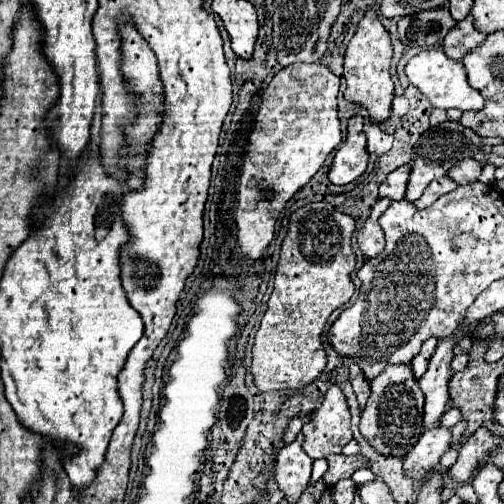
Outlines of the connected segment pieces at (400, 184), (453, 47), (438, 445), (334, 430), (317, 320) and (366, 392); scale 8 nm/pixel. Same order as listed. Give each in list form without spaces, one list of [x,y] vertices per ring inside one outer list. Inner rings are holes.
[[[400,166],[394,172],[388,174],[388,178],[380,184],[380,198],[390,200],[402,200],[404,198],[404,186],[408,184],[408,170],[410,166]]]
[[[466,16],[462,22],[458,22],[444,38],[444,52],[446,56],[450,56],[452,60],[460,60],[464,58],[464,54],[468,54],[468,50],[472,52],[474,46],[478,48],[480,42],[486,40],[486,34],[478,32],[474,28],[474,18]]]
[[[436,426],[420,436],[420,442],[412,448],[412,454],[404,460],[404,476],[422,482],[440,462],[444,452],[450,448],[452,432]]]
[[[334,384],[326,394],[324,394],[324,402],[318,410],[312,412],[312,420],[308,420],[302,428],[304,434],[304,452],[316,460],[316,458],[324,458],[332,452],[342,452],[342,448],[352,440],[352,432],[350,432],[350,410],[346,404],[346,398],[340,390],[338,384]]]
[[[312,202],[304,208],[296,210],[290,216],[288,234],[282,242],[282,252],[274,276],[274,292],[268,300],[268,310],[260,322],[260,328],[254,336],[252,346],[252,366],[250,372],[254,376],[254,384],[260,392],[276,392],[286,388],[304,388],[312,384],[312,380],[326,368],[326,352],[322,346],[322,332],[330,318],[330,314],[344,306],[352,294],[354,284],[350,280],[350,272],[356,264],[350,238],[354,232],[354,218],[338,212],[334,206],[326,202]]]
[[[352,370],[352,376],[350,376],[350,384],[354,388],[354,394],[356,394],[356,400],[358,400],[358,408],[362,410],[368,396],[370,396],[370,382],[360,374],[360,370]]]

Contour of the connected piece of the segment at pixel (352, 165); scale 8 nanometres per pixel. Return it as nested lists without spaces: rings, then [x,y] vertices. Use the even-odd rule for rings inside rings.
[[[354,116],[348,120],[348,136],[338,148],[328,172],[330,182],[336,186],[350,184],[358,176],[362,176],[368,166],[366,136],[362,132],[362,126],[364,126],[362,116]]]

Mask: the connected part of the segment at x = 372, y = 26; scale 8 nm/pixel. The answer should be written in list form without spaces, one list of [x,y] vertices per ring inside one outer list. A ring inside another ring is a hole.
[[[368,10],[364,18],[358,22],[356,32],[348,42],[348,48],[344,54],[344,78],[346,78],[344,98],[364,106],[370,114],[370,122],[376,122],[376,124],[386,122],[390,118],[390,108],[394,98],[394,86],[390,78],[390,60],[392,60],[390,34],[380,24],[378,14],[374,10]]]

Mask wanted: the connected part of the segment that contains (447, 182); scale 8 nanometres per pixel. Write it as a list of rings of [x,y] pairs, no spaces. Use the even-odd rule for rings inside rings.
[[[448,176],[436,178],[436,180],[432,180],[432,182],[430,182],[430,186],[424,190],[424,194],[414,202],[414,206],[416,206],[418,210],[422,210],[422,208],[426,208],[426,206],[434,204],[440,196],[444,196],[444,194],[448,194],[448,192],[456,190],[456,188],[458,188],[458,186],[456,186],[456,182],[452,182]]]

